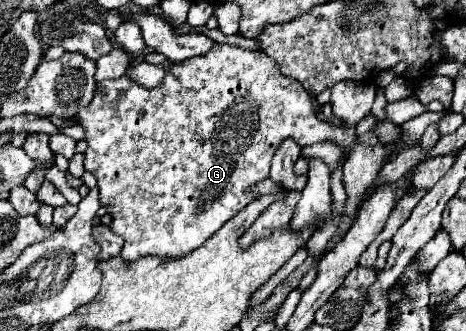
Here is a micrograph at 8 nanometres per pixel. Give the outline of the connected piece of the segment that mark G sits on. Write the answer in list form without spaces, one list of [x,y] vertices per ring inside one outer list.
[[[215,43],[209,53],[203,57],[193,57],[193,59],[185,59],[181,63],[173,63],[169,73],[165,73],[161,85],[157,85],[153,89],[141,87],[127,75],[123,75],[121,79],[107,79],[107,81],[97,83],[93,101],[87,107],[81,107],[81,111],[77,113],[77,121],[83,127],[85,141],[89,145],[85,151],[85,169],[95,173],[95,177],[99,181],[97,187],[101,191],[101,203],[103,203],[103,207],[109,207],[109,213],[115,217],[111,223],[111,231],[115,231],[117,235],[121,235],[125,239],[121,257],[127,263],[133,263],[135,259],[145,257],[145,255],[181,257],[181,255],[197,249],[199,245],[203,245],[215,231],[219,231],[231,217],[235,217],[241,209],[245,209],[255,199],[255,185],[257,185],[257,181],[269,177],[271,159],[285,139],[293,139],[301,147],[333,139],[343,149],[353,149],[353,131],[355,131],[355,127],[349,127],[349,129],[335,127],[331,123],[323,123],[321,119],[317,119],[313,99],[307,93],[307,89],[297,79],[285,77],[279,71],[279,65],[269,55],[265,55],[263,51],[251,51],[251,49],[243,49],[243,47],[225,43]]]

